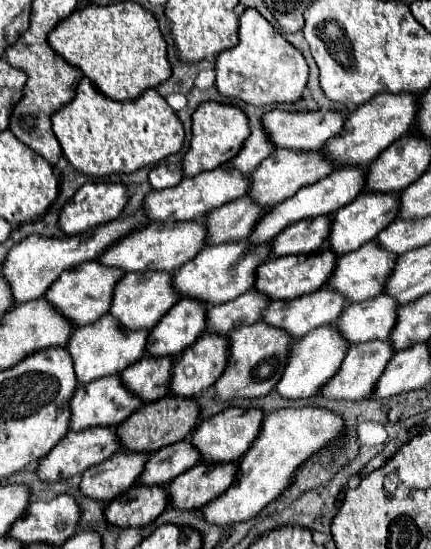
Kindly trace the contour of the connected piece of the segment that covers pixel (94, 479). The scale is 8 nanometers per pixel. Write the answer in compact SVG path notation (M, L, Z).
M117 451L111 459L89 467L83 473L79 491L99 503L107 503L125 493L141 475L149 455L133 455L129 451Z

